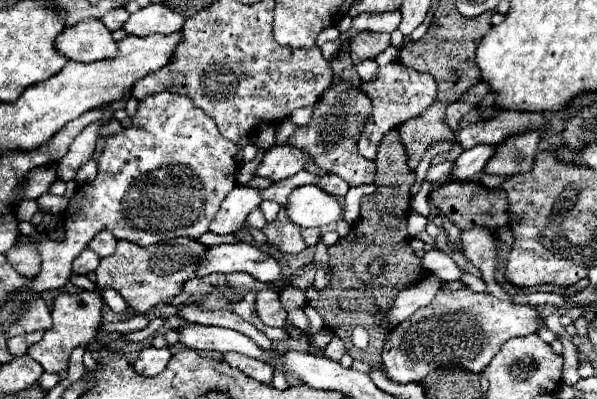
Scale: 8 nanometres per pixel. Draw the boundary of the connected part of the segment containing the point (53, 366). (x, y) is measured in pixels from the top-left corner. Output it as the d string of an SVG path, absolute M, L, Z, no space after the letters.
M62 292L52 304L52 328L44 332L44 338L38 344L28 348L28 356L34 358L44 372L62 372L68 368L68 360L74 348L80 344L94 344L98 340L98 332L102 326L102 298L98 292Z

